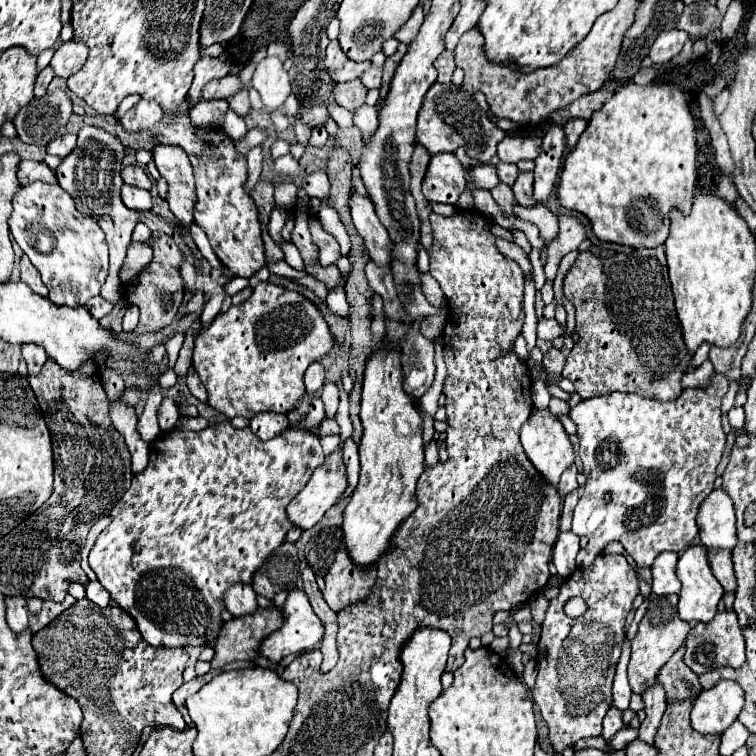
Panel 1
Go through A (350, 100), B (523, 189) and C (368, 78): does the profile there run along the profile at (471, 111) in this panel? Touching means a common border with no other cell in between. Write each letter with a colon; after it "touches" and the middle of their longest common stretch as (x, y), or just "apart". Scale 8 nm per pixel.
A: apart
B: apart
C: apart

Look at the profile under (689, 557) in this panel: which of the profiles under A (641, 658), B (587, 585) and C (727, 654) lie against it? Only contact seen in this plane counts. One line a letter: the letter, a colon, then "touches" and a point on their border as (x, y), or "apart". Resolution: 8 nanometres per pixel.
A: touches (678, 614)
B: apart
C: touches (705, 622)

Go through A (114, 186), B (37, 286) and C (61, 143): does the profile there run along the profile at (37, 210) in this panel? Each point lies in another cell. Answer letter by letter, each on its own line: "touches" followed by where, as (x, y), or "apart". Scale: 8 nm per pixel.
A: touches (95, 222)
B: touches (38, 273)
C: apart

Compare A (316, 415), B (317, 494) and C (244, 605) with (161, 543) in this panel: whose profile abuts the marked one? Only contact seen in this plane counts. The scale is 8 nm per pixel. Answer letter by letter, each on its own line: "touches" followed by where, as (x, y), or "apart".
A: touches (300, 430)
B: touches (299, 492)
C: touches (230, 588)

